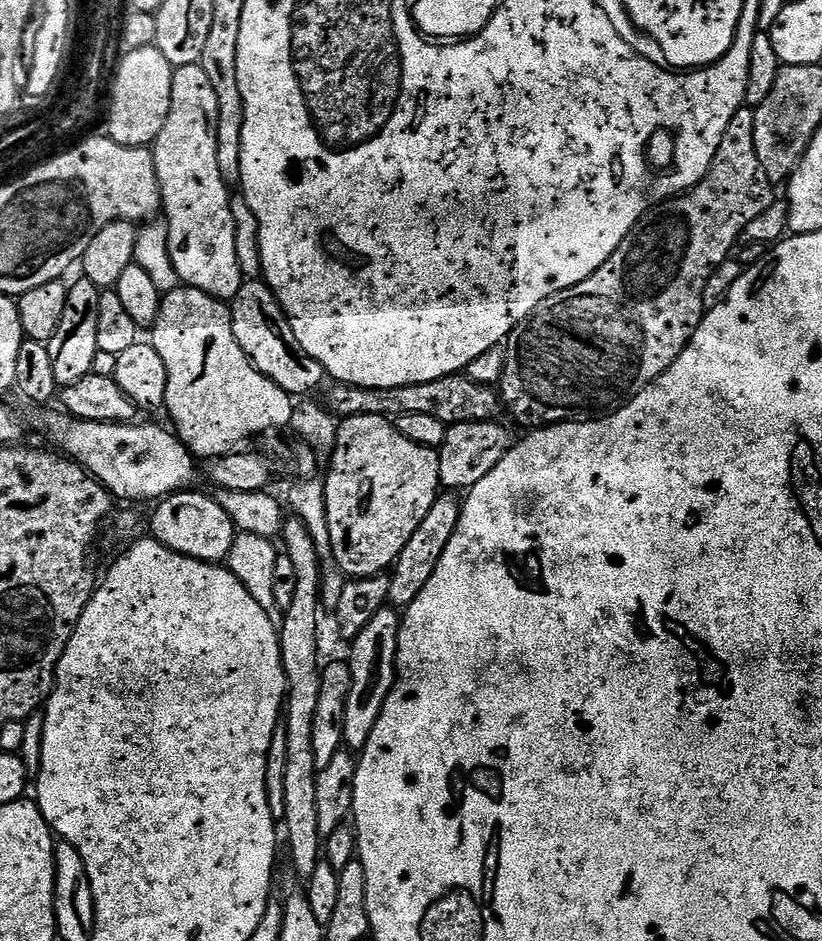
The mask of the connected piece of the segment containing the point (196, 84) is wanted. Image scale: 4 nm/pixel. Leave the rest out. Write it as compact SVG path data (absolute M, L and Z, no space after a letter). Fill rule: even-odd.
M203 63L175 69L170 114L154 145L171 258L185 285L203 288L228 302L238 294L246 277L238 266L230 188L224 183L222 170L218 170L217 122L218 94Z

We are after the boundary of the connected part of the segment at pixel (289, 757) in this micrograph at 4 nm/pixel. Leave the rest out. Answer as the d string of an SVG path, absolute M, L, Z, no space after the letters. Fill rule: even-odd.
M288 518L284 522L282 541L283 551L294 562L298 590L294 602L287 605L284 624L280 633L280 661L284 664L284 677L288 680L286 689L286 724L288 737L284 740L286 748L282 763L284 766L284 814L283 823L288 823L288 842L292 846L292 860L301 878L314 874L317 864L322 860L322 837L318 830L318 802L316 801L316 756L312 753L312 735L318 710L320 693L320 674L322 660L316 657L320 648L320 612L322 613L322 571L321 553L316 547L316 539L308 531L303 520Z

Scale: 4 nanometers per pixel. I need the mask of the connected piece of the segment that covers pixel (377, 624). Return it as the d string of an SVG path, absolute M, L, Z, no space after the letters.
M385 606L370 622L366 622L366 630L351 641L352 689L346 702L346 722L344 723L344 744L352 750L362 750L368 744L378 718L382 714L384 704L392 693L392 685L396 683L396 651L400 637L401 617L397 609Z

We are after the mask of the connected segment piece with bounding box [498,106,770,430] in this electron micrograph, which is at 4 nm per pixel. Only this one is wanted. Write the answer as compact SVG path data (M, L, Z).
M741 106L734 114L734 118L714 154L708 173L693 188L681 192L645 212L644 217L632 229L632 233L620 243L618 250L614 250L612 257L594 274L590 274L590 278L586 278L586 282L578 282L578 286L570 286L558 294L550 294L550 298L543 300L517 328L512 329L512 335L506 341L506 366L498 385L498 392L506 408L512 411L513 418L518 423L525 424L525 429L528 430L546 428L549 424L562 424L569 418L599 418L617 412L620 408L625 408L638 393L646 390L646 386L655 382L680 357L682 350L688 345L690 338L704 320L706 309L703 304L703 290L706 289L706 284L710 281L716 268L733 255L746 226L750 226L750 222L754 222L754 218L758 218L764 205L769 203L768 188L770 189L769 181L758 162L756 113L751 107Z

